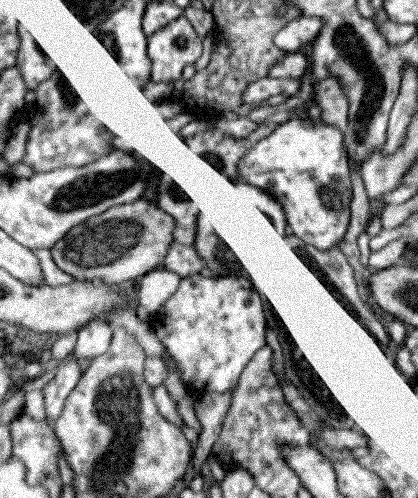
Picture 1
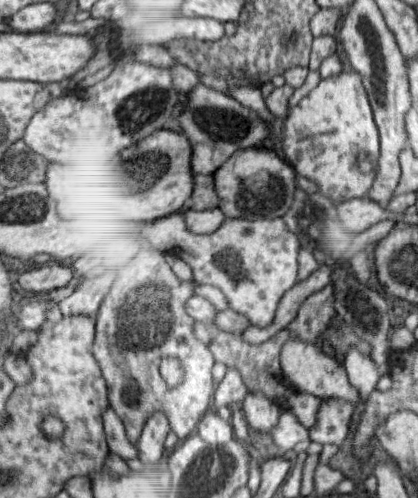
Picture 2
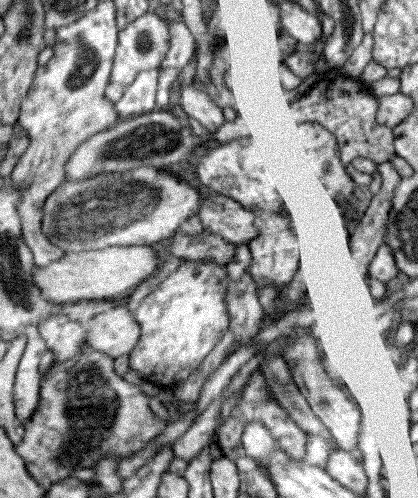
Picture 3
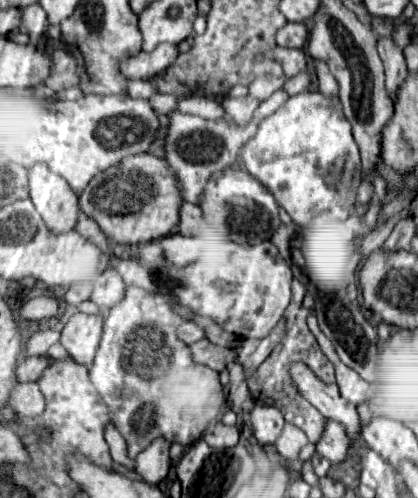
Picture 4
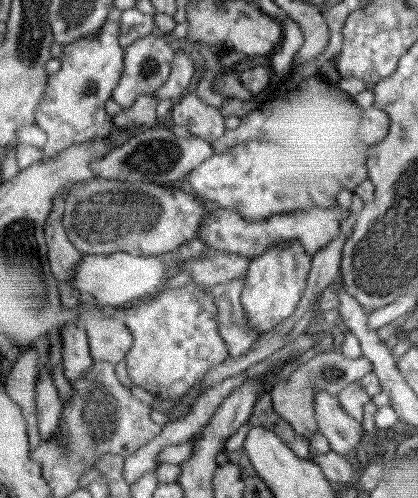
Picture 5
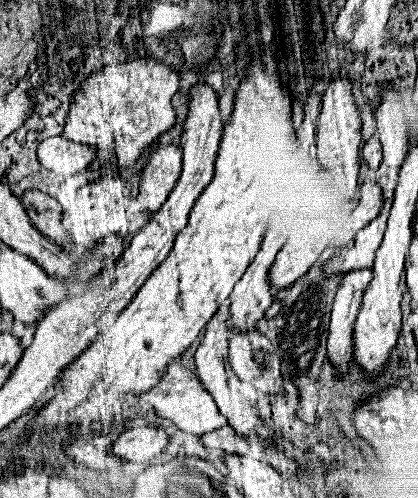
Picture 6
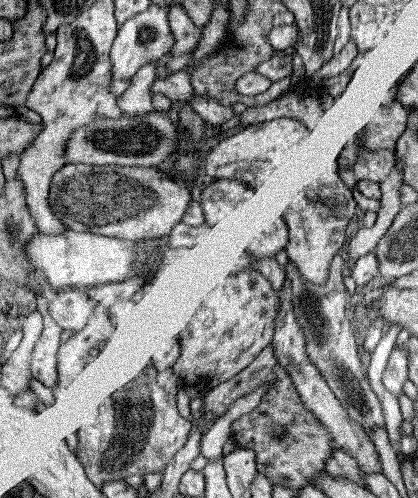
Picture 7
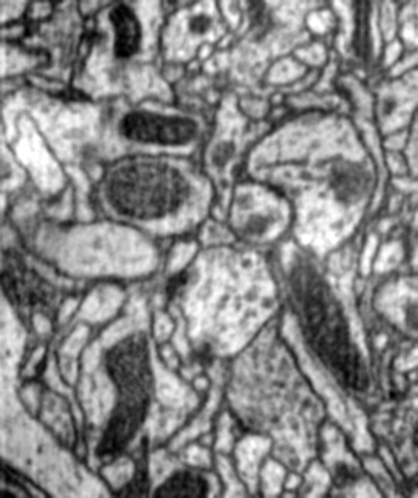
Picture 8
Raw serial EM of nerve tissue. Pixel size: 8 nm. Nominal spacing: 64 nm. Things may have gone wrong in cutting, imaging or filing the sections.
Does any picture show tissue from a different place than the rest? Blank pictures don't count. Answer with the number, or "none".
6

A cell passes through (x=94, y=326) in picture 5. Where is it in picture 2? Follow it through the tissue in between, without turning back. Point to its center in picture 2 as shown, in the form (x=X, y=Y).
(x=198, y=308)

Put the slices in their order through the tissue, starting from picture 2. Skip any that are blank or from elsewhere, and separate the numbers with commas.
2, 4, 1, 8, 7, 3, 5

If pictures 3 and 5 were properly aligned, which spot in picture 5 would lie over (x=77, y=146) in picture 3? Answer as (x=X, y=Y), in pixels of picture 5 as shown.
(x=88, y=149)

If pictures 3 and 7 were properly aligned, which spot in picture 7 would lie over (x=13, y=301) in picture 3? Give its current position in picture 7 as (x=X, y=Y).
(x=23, y=284)

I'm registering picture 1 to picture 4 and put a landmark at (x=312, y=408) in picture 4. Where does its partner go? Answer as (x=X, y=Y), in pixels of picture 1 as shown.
(x=280, y=466)

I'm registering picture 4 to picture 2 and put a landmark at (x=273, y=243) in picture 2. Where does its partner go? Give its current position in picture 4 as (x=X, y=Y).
(x=263, y=265)

